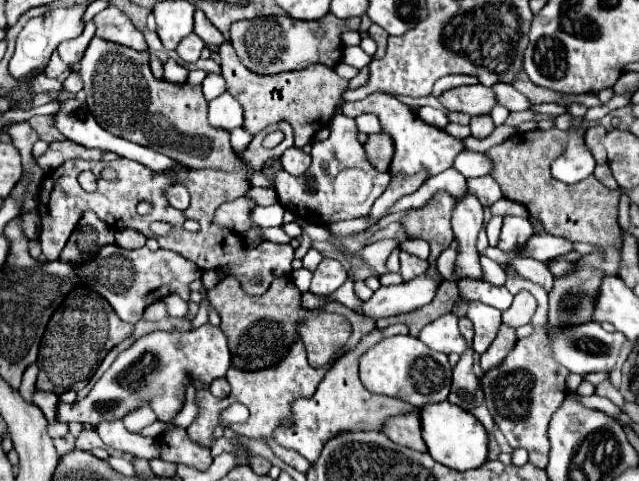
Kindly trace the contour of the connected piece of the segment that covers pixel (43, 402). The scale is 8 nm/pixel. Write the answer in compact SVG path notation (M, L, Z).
M34 392L34 404L44 412L48 422L58 422L58 396L52 392Z

